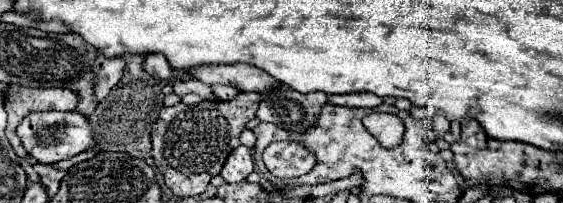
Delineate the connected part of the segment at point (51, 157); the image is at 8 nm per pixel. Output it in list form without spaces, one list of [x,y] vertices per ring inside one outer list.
[[[47,111],[27,115],[17,127],[17,137],[21,139],[27,153],[39,163],[59,163],[63,159],[71,159],[73,155],[95,145],[93,127],[87,117],[77,111]]]

